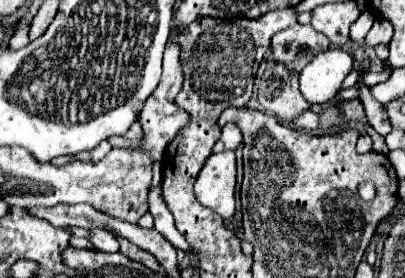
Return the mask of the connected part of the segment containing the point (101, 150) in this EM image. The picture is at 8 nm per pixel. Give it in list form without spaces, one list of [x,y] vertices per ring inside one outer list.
[[[102,142],[102,144],[96,146],[92,152],[84,152],[84,156],[80,156],[80,160],[84,160],[84,162],[100,160],[100,158],[104,158],[108,152],[110,152],[110,144],[108,144],[108,142]]]

